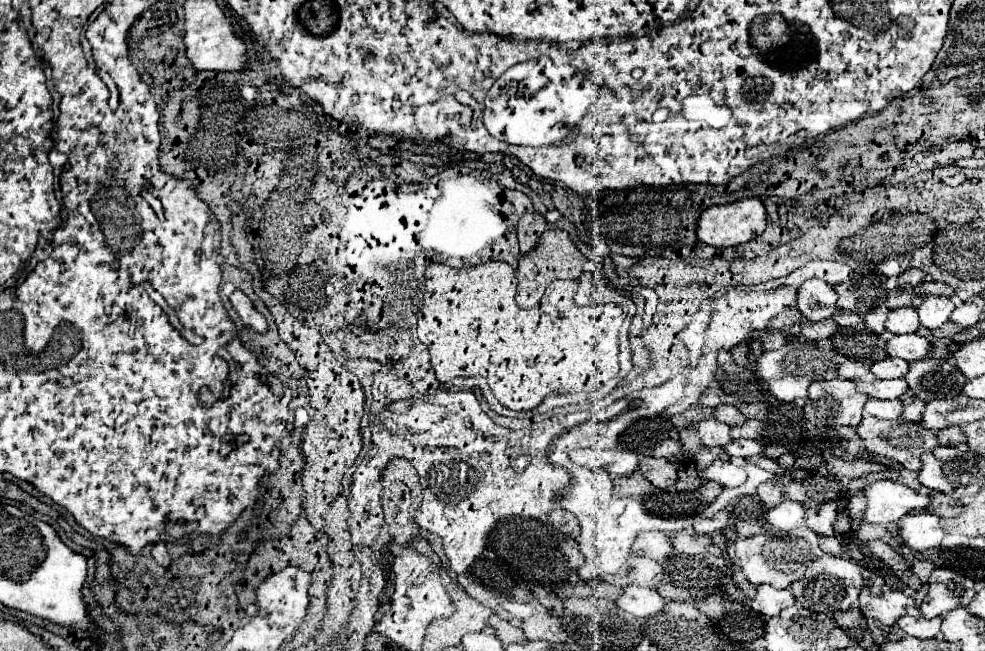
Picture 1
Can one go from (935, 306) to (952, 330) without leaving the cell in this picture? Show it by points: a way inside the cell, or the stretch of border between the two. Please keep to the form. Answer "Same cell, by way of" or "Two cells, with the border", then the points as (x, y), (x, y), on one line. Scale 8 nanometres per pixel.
Two cells, with the border (933, 332), (936, 329), (943, 327), (944, 323), (947, 323), (951, 320)

